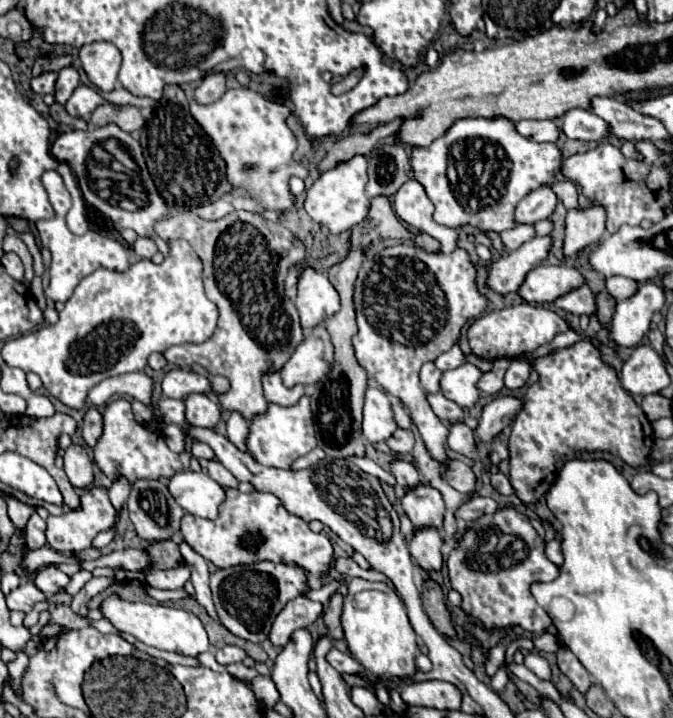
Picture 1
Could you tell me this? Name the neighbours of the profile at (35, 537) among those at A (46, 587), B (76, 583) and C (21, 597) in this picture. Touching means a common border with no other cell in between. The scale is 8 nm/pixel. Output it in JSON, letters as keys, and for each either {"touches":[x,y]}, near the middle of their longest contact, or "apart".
{"A":"apart","B":"apart","C":"apart"}

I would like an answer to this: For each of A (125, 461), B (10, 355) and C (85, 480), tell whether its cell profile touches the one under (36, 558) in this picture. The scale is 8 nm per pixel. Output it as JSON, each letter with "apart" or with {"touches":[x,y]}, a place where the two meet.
{"A":"apart","B":"apart","C":"apart"}

